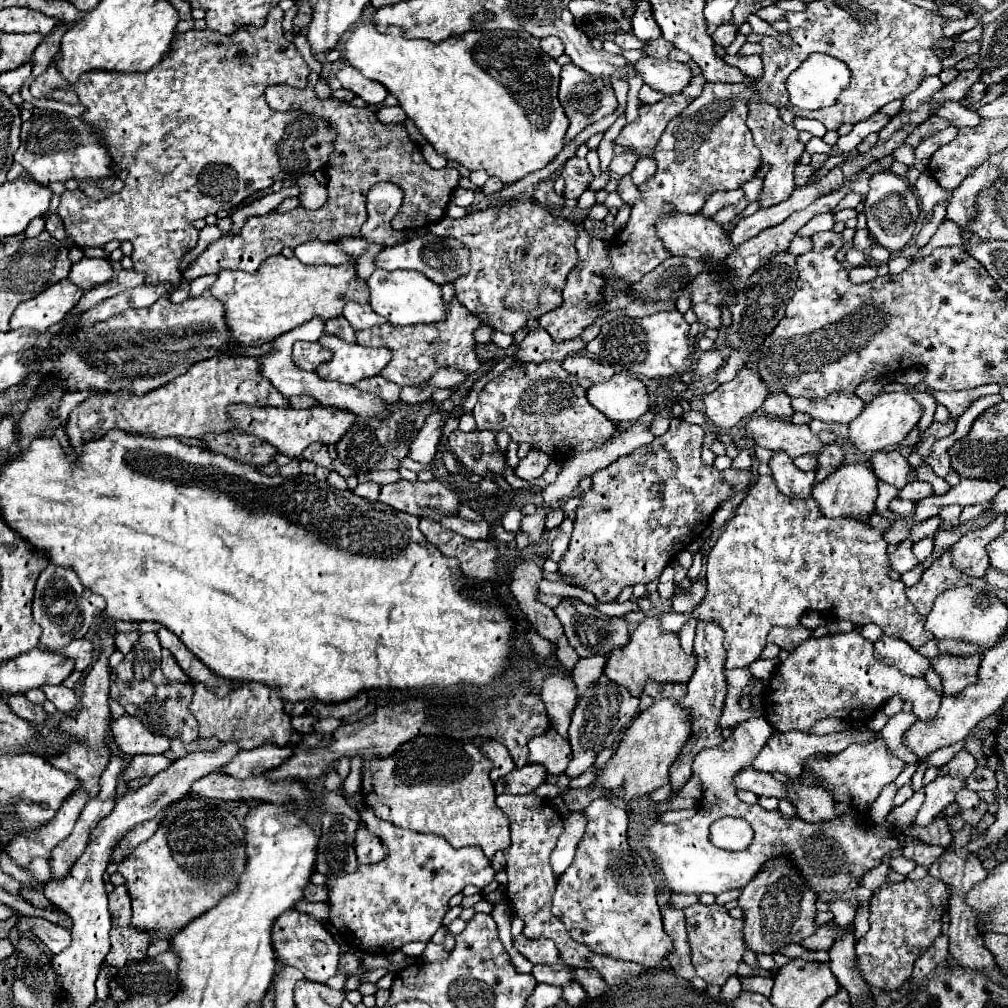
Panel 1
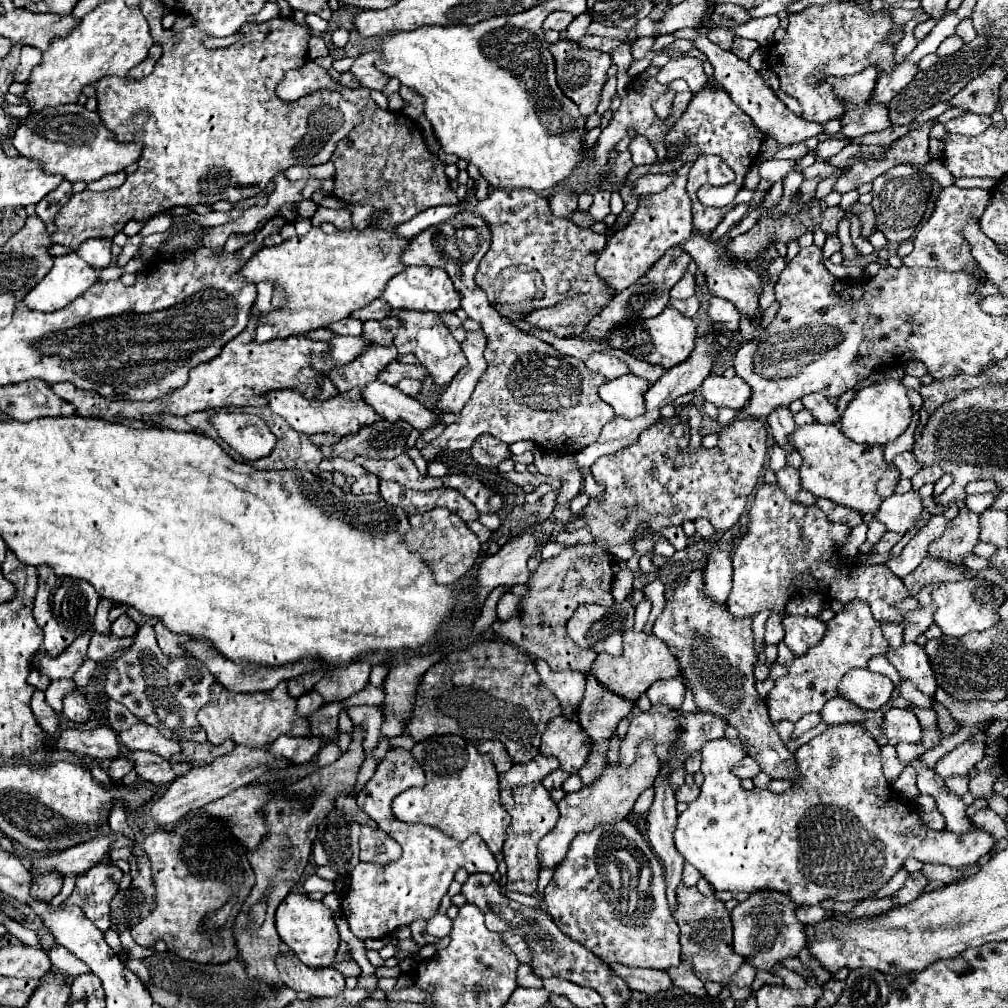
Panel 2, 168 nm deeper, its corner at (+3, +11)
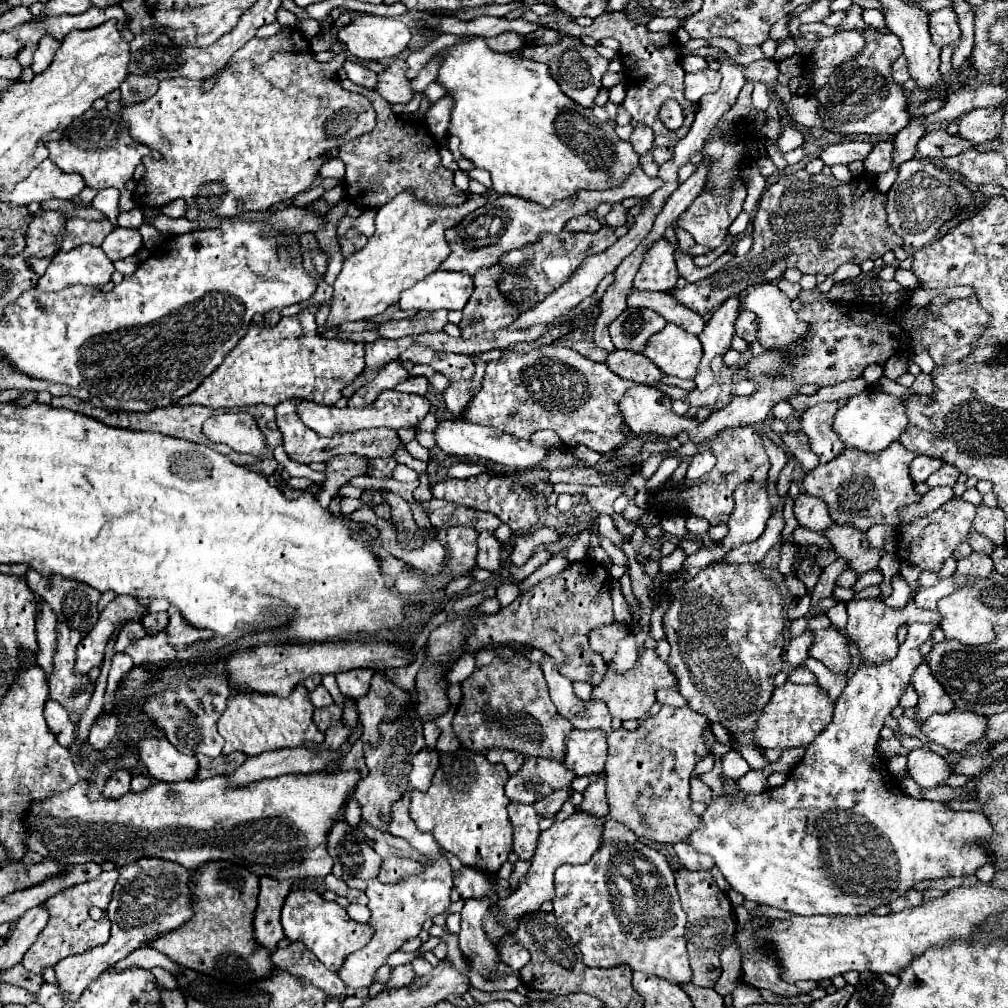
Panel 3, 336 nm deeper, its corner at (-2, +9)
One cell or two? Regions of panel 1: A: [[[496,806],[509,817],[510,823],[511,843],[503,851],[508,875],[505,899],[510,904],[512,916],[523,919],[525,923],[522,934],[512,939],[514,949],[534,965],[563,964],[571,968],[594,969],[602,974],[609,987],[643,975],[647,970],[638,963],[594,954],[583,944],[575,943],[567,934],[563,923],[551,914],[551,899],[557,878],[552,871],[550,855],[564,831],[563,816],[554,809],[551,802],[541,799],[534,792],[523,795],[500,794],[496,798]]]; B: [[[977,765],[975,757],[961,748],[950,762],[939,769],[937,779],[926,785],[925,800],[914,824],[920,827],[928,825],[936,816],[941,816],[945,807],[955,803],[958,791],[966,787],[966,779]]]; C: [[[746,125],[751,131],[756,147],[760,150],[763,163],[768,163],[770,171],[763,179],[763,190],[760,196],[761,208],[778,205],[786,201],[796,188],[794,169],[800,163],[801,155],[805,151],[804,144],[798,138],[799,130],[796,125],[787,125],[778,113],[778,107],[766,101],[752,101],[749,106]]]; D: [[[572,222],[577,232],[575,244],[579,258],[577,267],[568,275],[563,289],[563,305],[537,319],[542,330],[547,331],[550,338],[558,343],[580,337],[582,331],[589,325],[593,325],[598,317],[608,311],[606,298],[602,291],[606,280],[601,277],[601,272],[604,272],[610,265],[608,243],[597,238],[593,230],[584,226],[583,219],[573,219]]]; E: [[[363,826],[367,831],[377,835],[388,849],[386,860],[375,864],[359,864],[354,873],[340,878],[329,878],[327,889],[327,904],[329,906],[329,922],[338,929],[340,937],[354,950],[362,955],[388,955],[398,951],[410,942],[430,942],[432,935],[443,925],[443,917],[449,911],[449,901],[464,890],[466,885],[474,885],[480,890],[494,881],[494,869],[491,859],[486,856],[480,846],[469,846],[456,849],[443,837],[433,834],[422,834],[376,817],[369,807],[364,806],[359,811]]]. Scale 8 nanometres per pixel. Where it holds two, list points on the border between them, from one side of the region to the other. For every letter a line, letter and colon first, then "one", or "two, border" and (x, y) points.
A: two, border (522, 934), (527, 938), (540, 936), (549, 938), (557, 949), (562, 963)
B: two, border (939, 775), (958, 775), (965, 780)
C: one
D: one
E: one

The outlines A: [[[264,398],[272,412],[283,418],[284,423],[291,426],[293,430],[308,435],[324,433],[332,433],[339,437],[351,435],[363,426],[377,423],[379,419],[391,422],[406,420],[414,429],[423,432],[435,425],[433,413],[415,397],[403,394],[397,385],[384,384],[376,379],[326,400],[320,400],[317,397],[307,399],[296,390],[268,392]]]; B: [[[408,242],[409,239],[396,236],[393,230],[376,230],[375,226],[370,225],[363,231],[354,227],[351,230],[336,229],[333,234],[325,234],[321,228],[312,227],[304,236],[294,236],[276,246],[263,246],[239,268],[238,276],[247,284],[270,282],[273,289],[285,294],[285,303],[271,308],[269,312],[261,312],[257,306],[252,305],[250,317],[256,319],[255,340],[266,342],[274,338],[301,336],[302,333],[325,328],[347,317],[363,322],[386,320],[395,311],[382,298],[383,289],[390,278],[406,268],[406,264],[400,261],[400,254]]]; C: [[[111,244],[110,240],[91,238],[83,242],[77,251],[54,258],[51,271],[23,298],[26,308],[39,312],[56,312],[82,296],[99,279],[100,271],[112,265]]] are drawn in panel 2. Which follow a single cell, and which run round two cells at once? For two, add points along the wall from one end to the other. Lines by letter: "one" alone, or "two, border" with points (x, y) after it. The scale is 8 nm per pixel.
A: two, border (360, 387), (359, 396), (380, 418)
B: two, border (381, 297), (379, 296), (355, 309), (350, 316)
C: two, border (76, 251), (83, 260), (99, 271)

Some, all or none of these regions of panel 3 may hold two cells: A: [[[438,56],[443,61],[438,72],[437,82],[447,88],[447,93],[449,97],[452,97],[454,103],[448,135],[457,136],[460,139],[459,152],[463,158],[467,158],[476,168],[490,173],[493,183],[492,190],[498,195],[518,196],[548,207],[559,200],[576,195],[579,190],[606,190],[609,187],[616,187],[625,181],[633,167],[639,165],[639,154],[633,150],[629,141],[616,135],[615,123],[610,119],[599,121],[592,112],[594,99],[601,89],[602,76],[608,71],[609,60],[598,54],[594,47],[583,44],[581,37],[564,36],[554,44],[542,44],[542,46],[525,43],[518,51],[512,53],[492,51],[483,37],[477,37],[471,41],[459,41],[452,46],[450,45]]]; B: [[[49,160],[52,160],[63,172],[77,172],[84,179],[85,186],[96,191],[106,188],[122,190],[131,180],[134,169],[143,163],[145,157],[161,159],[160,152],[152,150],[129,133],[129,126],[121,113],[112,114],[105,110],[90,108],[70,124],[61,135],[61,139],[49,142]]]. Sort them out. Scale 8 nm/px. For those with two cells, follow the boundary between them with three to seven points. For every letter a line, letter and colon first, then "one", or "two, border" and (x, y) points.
A: two, border (517, 51), (520, 56), (545, 63), (549, 74), (557, 85), (573, 101), (591, 109)
B: one

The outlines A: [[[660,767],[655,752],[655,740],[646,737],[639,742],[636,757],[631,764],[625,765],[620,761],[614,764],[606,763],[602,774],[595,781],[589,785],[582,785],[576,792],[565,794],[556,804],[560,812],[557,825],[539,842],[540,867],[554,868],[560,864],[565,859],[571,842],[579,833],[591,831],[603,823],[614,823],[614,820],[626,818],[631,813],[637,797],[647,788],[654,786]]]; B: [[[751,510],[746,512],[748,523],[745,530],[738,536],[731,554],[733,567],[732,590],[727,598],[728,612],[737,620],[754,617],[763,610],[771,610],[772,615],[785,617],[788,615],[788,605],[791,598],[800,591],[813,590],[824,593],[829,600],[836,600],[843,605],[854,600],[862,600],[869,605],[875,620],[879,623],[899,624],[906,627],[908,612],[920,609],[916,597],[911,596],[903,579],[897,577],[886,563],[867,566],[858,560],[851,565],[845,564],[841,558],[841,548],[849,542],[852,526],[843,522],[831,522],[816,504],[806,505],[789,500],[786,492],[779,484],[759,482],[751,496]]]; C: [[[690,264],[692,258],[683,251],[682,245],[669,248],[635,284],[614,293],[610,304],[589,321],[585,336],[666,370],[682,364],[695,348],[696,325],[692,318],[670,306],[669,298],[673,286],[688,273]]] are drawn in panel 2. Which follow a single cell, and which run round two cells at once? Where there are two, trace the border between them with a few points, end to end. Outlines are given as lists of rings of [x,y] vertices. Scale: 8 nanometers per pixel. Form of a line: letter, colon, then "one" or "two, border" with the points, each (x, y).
A: one
B: one
C: two, border (668, 305), (654, 316), (634, 318), (619, 323), (605, 334), (604, 341)

